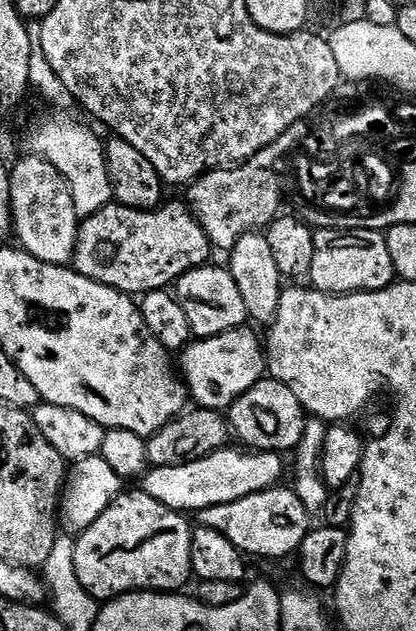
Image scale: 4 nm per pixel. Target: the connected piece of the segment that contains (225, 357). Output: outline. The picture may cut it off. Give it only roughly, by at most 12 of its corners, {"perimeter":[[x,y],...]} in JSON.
{"perimeter":[[242,326],[186,347],[192,401],[224,411],[266,373]]}

